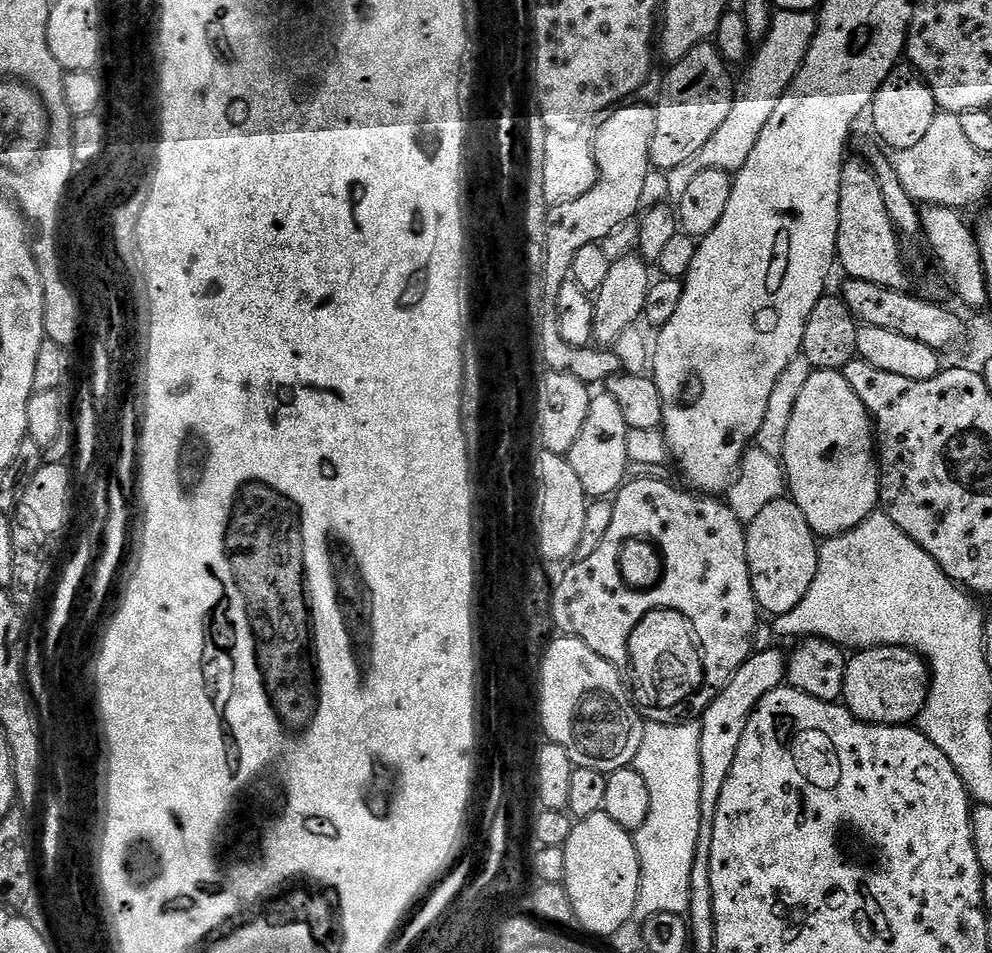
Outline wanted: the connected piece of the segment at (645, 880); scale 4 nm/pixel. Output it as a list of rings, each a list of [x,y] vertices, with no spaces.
[[[699,719],[685,724],[645,723],[642,746],[634,767],[650,790],[650,814],[634,834],[640,863],[640,885],[636,888],[635,919],[642,922],[654,914],[684,916],[690,906],[690,872],[698,850],[698,826],[702,818],[702,758]]]

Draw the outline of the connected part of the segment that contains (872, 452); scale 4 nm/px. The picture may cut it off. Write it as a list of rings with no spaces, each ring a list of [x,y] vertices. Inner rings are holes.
[[[816,370],[811,373],[809,380],[798,396],[797,402],[794,403],[794,410],[792,415],[790,415],[789,429],[786,430],[784,438],[782,463],[790,499],[796,503],[798,510],[802,510],[802,515],[806,518],[806,522],[810,522],[810,530],[816,533],[817,537],[841,536],[843,532],[849,532],[851,528],[861,524],[871,512],[877,511],[880,503],[880,465],[878,463],[878,452],[874,447],[874,425],[871,416],[868,415],[866,406],[860,401],[858,394],[854,394],[850,382],[846,382],[843,371],[821,372]]]

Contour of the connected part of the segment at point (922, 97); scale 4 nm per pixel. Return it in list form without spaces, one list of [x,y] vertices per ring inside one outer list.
[[[901,63],[886,78],[886,82],[878,86],[872,99],[870,117],[872,116],[872,128],[876,131],[875,139],[892,152],[907,150],[925,137],[937,113],[936,99],[930,86],[911,64]]]

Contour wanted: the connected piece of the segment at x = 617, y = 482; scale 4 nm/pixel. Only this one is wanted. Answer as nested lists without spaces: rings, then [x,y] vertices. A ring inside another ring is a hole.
[[[607,390],[597,391],[590,402],[590,410],[586,414],[586,422],[582,422],[582,430],[568,451],[570,466],[574,466],[574,474],[578,474],[578,482],[582,482],[584,495],[589,498],[612,498],[624,487],[629,479],[629,459],[626,454],[626,438],[629,426],[618,402]]]

